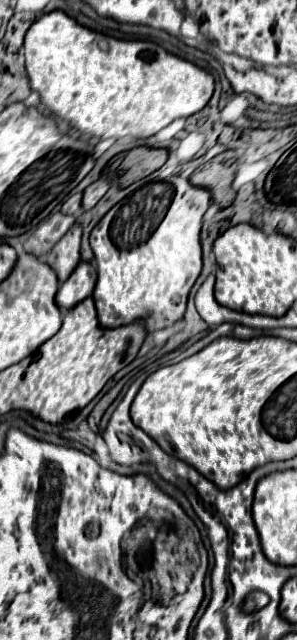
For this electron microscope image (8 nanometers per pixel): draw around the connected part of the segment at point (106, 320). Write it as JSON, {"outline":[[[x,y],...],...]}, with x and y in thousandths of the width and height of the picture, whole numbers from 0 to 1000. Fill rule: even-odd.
{"outline":[[[572,273],[552,283],[498,280],[337,342],[303,367],[330,420],[310,464],[337,508],[404,511],[492,495],[492,514],[519,517],[579,511],[620,492],[633,458],[680,423],[673,358],[707,314],[700,295]]]}

